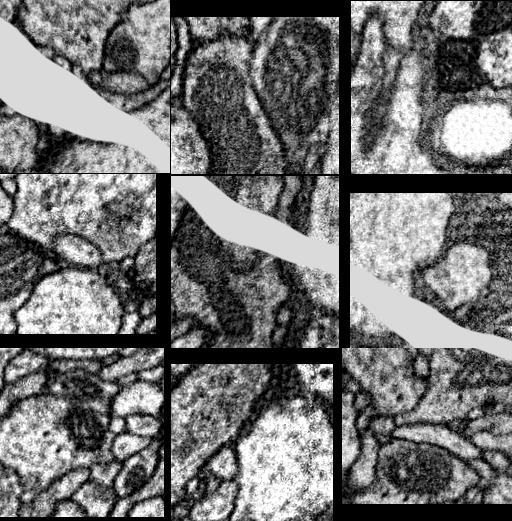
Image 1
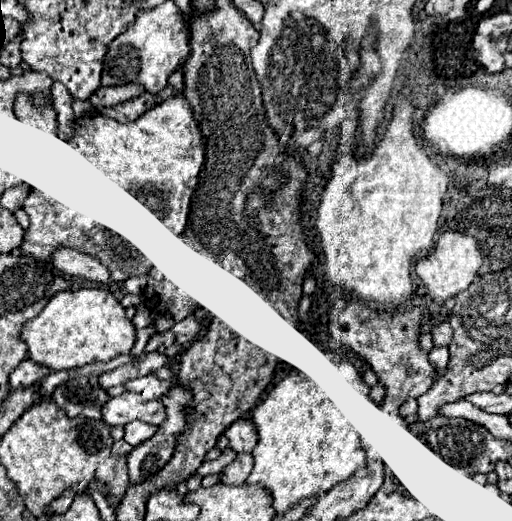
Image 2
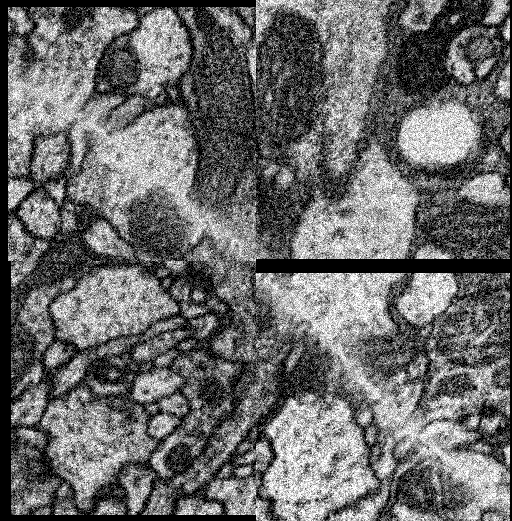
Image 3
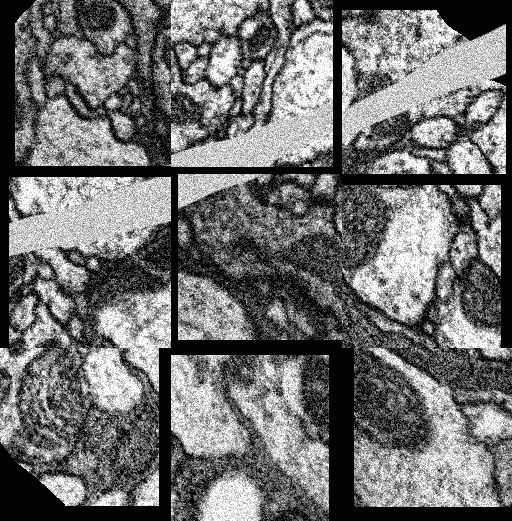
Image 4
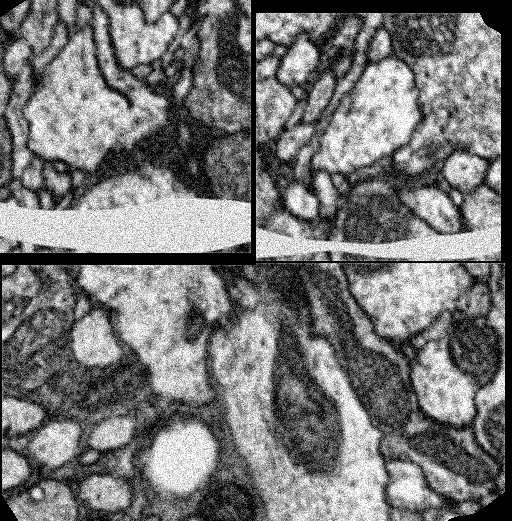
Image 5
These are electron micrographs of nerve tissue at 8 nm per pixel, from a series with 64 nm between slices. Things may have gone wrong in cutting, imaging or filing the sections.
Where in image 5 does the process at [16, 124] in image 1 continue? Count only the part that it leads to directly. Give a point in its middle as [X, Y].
[486, 221]

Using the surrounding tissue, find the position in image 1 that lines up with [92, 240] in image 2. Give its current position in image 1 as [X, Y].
[85, 219]

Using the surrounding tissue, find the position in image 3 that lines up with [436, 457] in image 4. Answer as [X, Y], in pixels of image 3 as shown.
[298, 6]

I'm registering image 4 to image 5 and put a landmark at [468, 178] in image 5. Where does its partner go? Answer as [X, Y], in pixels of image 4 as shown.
[432, 138]

